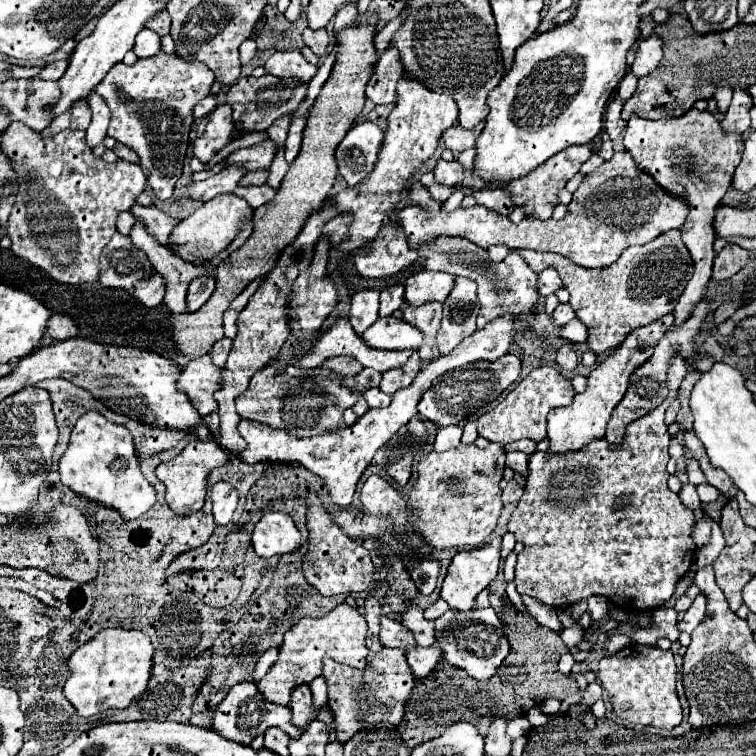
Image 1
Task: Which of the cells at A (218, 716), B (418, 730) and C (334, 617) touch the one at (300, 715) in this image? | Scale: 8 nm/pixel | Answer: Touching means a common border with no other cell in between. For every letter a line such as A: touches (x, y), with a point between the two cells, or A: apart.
A: touches (291, 715)
B: apart
C: touches (292, 689)

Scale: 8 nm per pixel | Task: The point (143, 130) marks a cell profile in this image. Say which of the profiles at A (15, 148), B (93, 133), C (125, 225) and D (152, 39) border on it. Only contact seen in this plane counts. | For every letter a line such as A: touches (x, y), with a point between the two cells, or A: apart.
A: touches (143, 173)
B: touches (108, 110)
C: apart
D: touches (150, 56)

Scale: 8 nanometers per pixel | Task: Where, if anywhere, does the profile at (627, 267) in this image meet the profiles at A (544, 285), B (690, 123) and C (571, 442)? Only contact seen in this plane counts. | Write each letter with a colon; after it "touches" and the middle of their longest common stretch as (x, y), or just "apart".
A: touches (556, 272)
B: touches (693, 268)
C: touches (643, 325)

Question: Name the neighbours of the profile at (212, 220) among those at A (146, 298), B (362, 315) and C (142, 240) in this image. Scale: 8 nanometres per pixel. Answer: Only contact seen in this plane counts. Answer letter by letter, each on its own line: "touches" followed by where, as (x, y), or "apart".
A: apart
B: apart
C: touches (179, 254)

